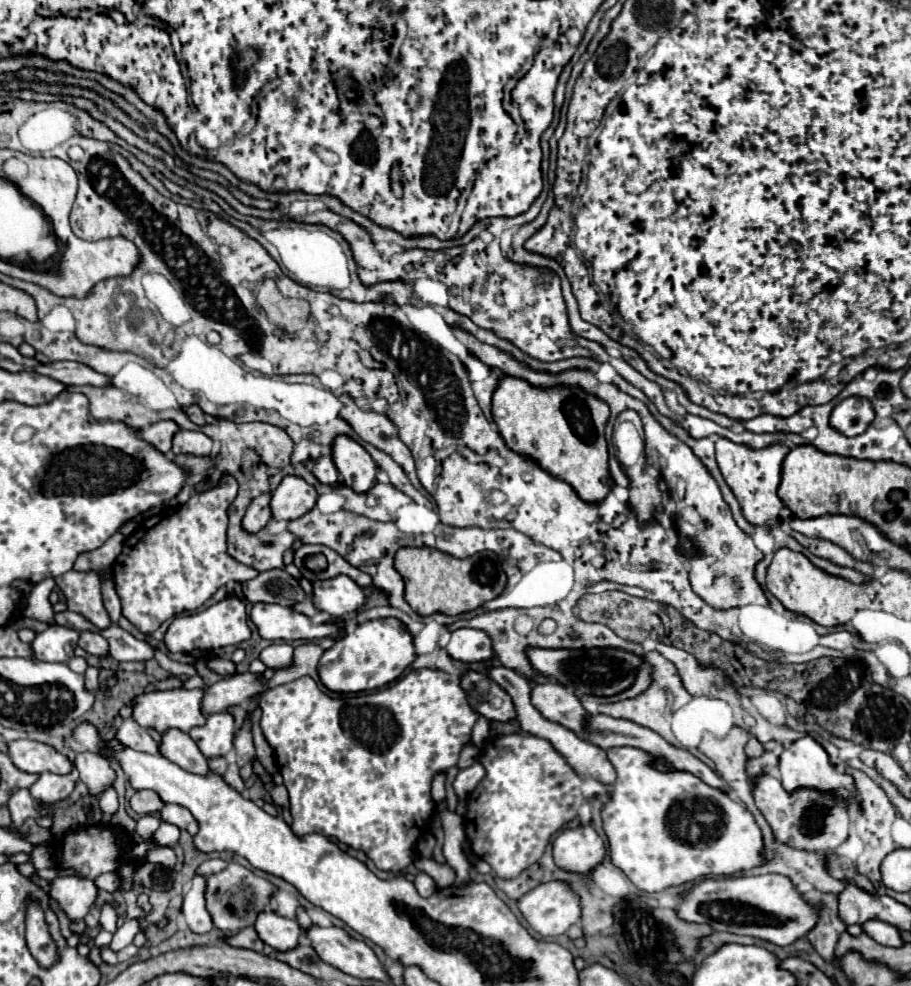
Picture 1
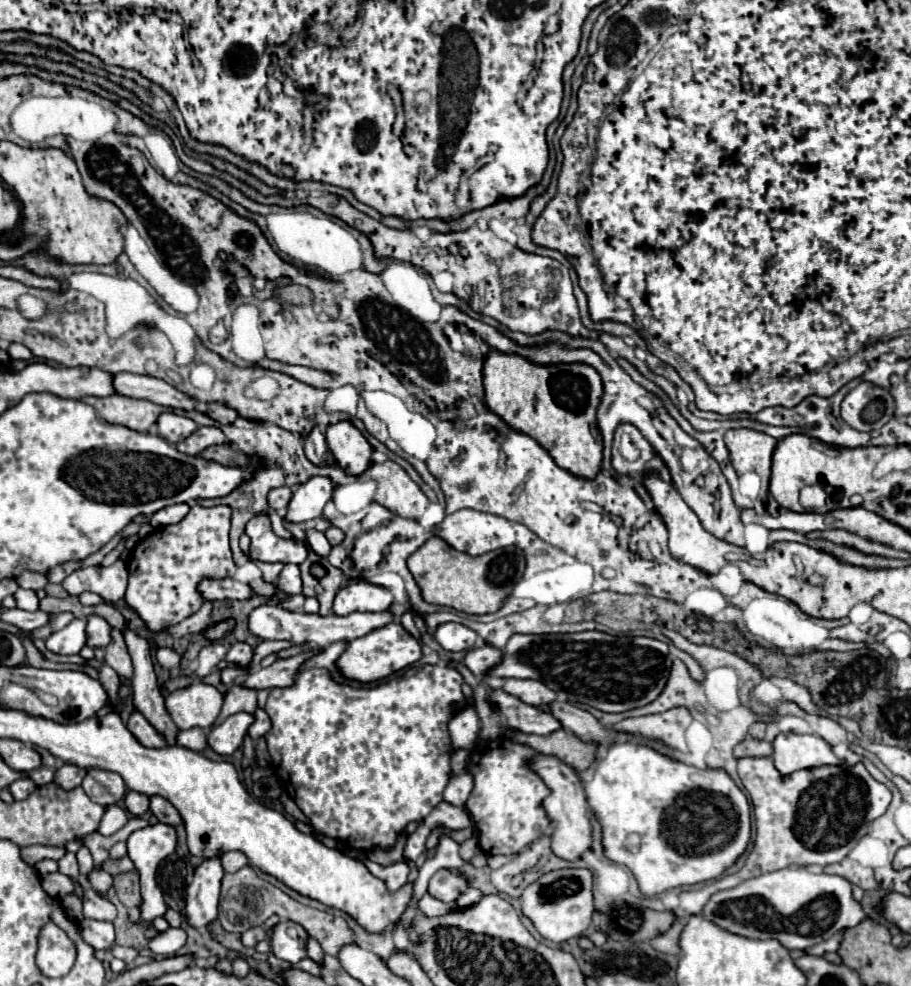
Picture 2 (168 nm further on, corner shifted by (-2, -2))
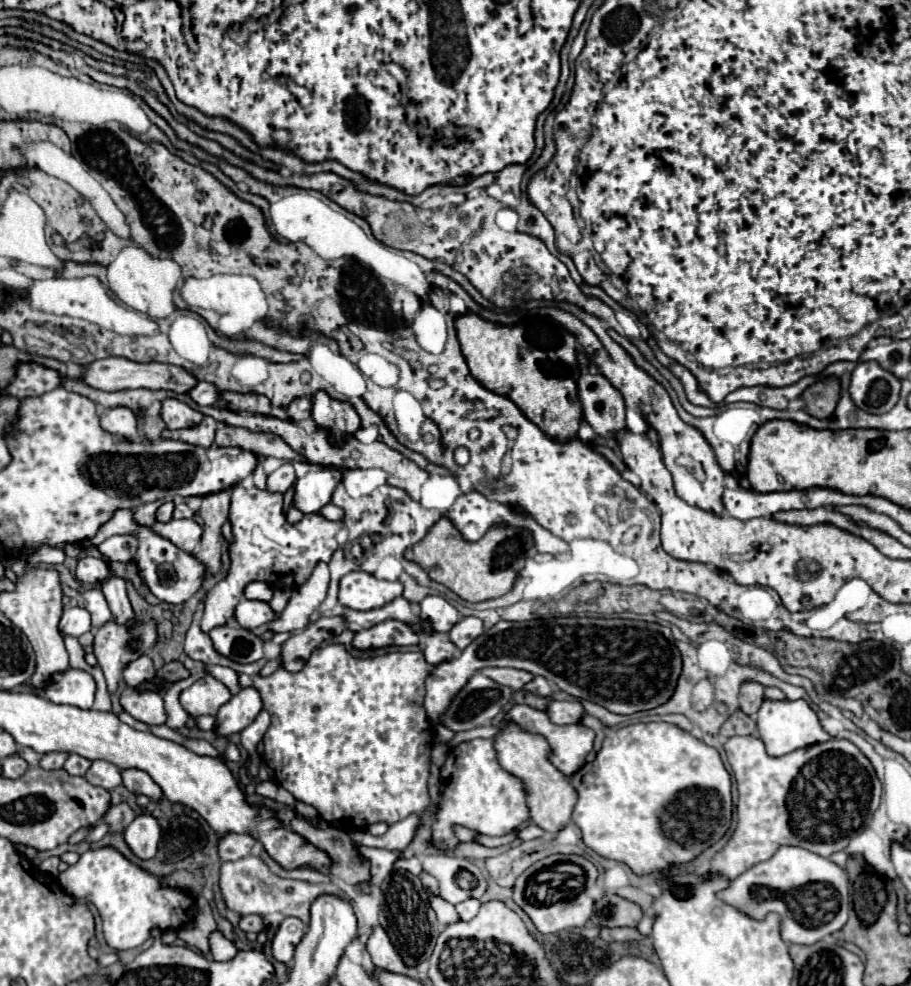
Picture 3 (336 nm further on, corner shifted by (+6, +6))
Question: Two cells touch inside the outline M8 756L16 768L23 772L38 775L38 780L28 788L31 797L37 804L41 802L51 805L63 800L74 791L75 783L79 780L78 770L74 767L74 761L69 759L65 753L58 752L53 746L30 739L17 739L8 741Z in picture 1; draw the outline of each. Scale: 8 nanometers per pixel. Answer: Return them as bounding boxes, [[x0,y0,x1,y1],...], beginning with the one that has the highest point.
[[8,739,74,775],[28,768,79,805]]

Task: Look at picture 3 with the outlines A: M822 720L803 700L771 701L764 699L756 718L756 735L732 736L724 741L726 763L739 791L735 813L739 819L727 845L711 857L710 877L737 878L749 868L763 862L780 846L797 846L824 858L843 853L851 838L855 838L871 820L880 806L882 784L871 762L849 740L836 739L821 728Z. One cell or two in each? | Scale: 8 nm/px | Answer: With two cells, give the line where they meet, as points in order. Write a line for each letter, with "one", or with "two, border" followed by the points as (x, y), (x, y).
A: two, border (757, 734), (766, 752), (773, 757), (785, 755), (794, 749), (827, 741), (833, 735)

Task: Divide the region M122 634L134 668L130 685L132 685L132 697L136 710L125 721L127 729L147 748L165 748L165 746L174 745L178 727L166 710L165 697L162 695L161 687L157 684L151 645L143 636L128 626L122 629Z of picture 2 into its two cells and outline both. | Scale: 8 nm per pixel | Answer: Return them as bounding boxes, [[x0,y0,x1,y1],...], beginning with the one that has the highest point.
[[122,626,178,745],[125,709,168,748]]

